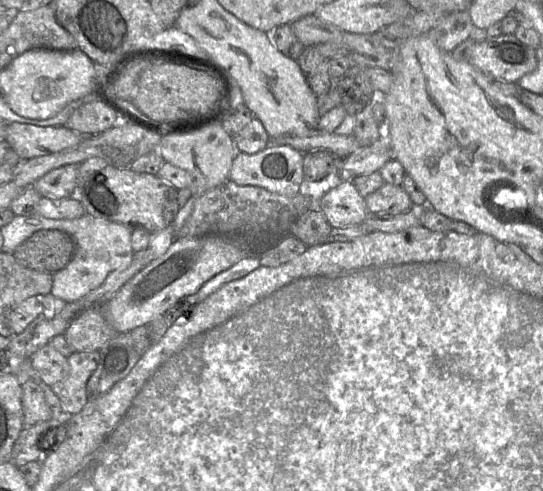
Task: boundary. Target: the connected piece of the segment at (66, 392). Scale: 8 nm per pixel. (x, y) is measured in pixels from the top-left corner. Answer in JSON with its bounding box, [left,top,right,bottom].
[50,351,100,415]

